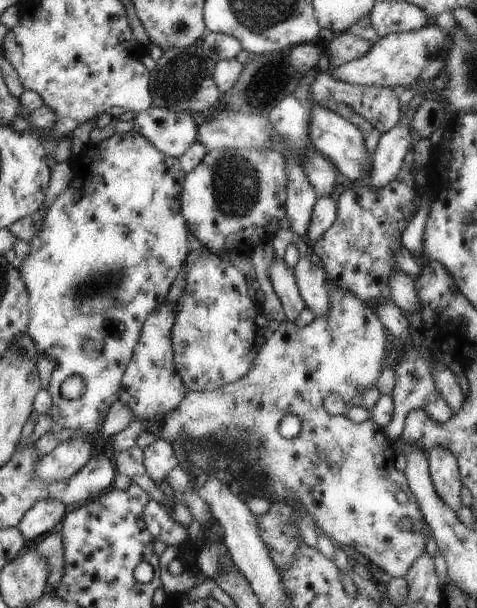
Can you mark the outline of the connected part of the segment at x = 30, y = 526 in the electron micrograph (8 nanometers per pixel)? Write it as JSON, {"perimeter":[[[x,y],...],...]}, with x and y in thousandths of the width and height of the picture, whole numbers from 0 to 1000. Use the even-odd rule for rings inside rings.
{"perimeter":[[[84,822],[50,845],[34,867],[65,895],[124,867],[138,845],[138,832],[126,822]]]}

